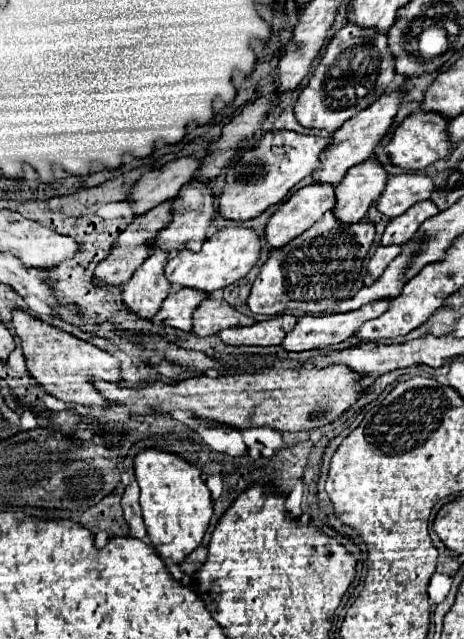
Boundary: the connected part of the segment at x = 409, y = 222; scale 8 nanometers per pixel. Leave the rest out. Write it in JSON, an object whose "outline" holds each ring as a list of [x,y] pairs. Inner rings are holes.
{"outline":[[[431,200],[417,202],[417,206],[411,206],[405,214],[393,218],[387,224],[381,244],[383,246],[389,246],[389,244],[401,246],[401,244],[409,242],[409,238],[413,238],[413,234],[417,232],[417,226],[421,226],[421,222],[425,222],[427,218],[433,218],[435,214],[439,214],[439,210],[433,206]]]}

